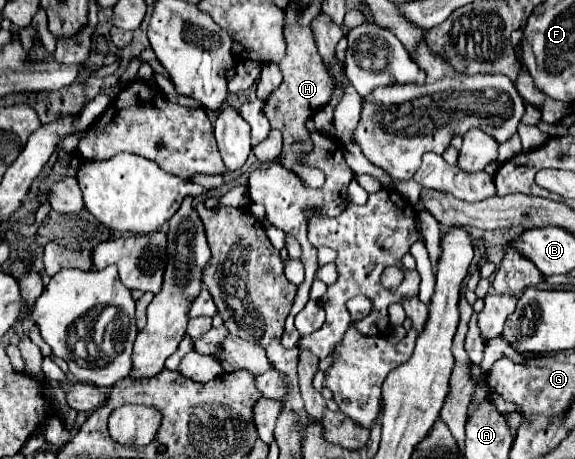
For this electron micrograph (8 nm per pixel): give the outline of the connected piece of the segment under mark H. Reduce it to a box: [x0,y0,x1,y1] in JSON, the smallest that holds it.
[266,27,332,169]

